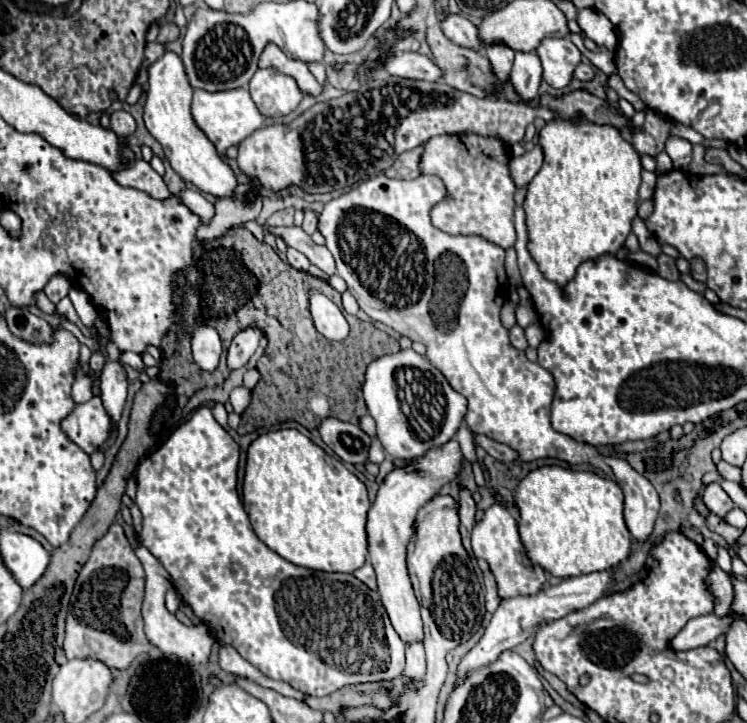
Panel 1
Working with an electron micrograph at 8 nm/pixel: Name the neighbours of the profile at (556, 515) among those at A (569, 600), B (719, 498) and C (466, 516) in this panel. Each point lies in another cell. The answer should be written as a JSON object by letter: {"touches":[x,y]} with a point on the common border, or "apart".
{"A":{"touches":[587,573]},"B":"apart","C":"apart"}

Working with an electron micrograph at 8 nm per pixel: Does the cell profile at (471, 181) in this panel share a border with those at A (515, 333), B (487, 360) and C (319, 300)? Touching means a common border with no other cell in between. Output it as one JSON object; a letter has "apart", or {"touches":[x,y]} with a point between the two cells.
{"A":"apart","B":{"touches":[445,231]},"C":"apart"}

